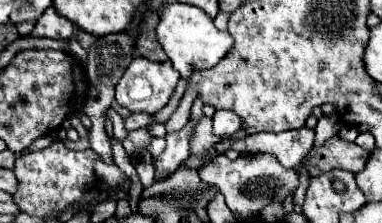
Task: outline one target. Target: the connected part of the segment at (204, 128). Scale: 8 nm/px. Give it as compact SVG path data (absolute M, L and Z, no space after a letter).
M202 117L200 123L196 125L196 133L192 137L192 155L204 155L206 149L210 149L214 143L222 141L212 133L212 121L208 117Z

